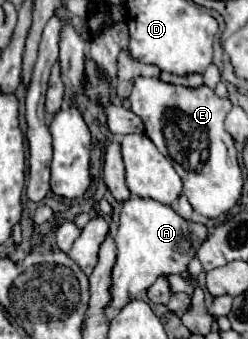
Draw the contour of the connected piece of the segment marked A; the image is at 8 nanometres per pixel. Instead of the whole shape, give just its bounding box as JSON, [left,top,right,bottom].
[108,197,208,311]

